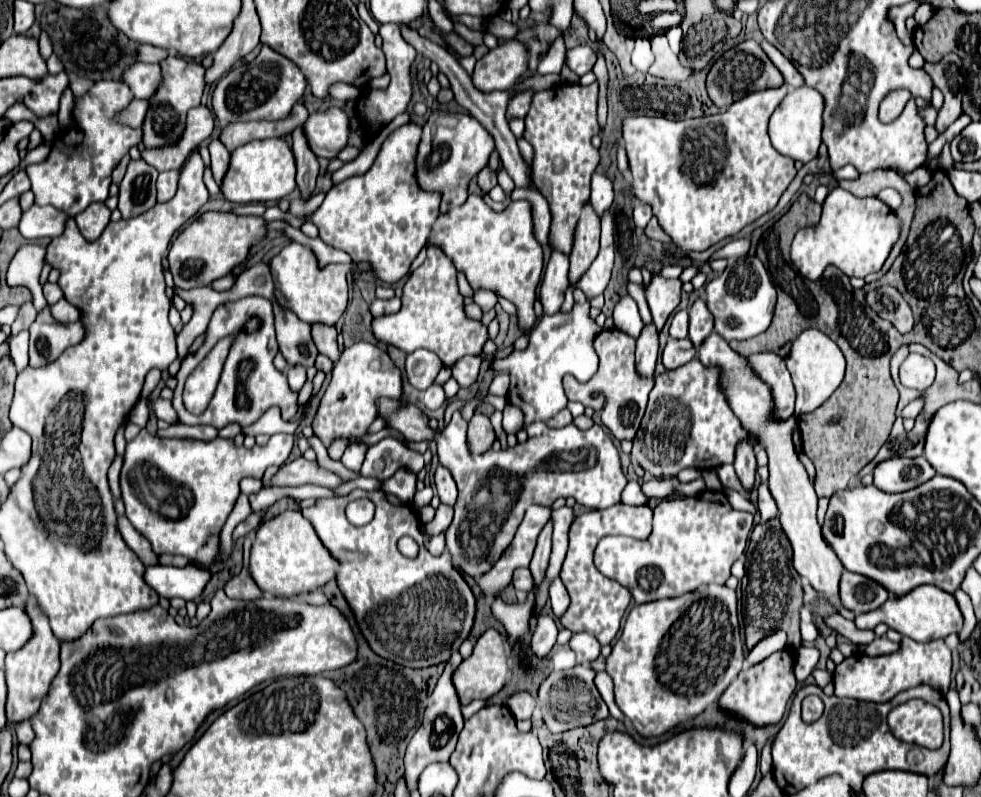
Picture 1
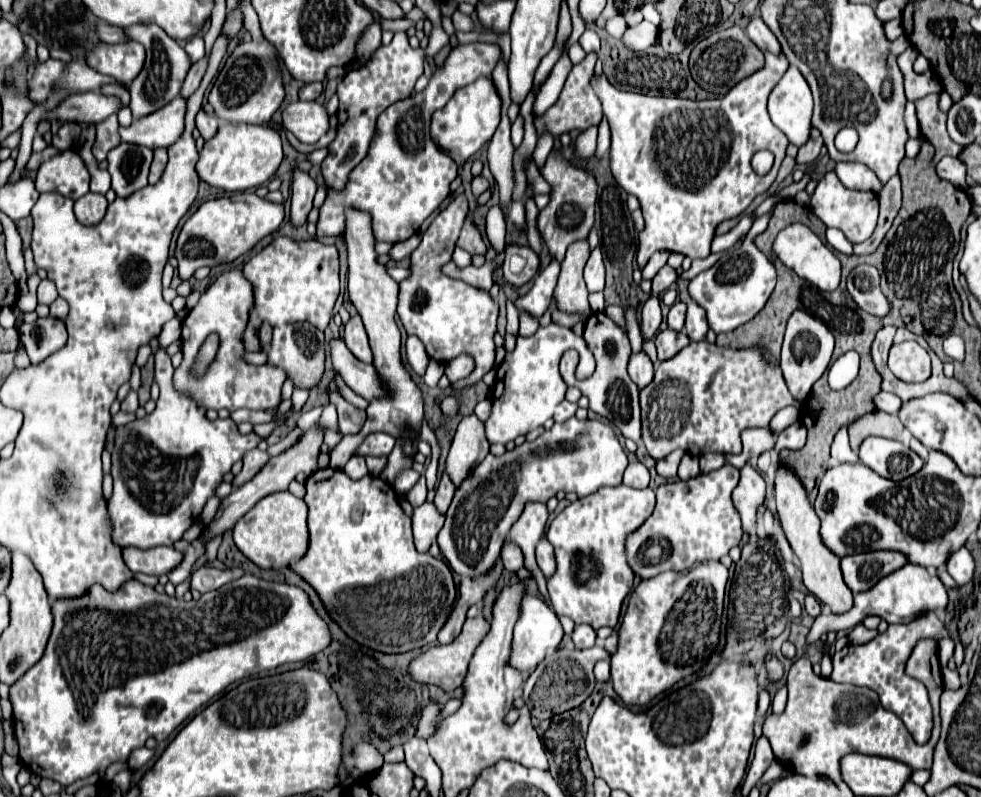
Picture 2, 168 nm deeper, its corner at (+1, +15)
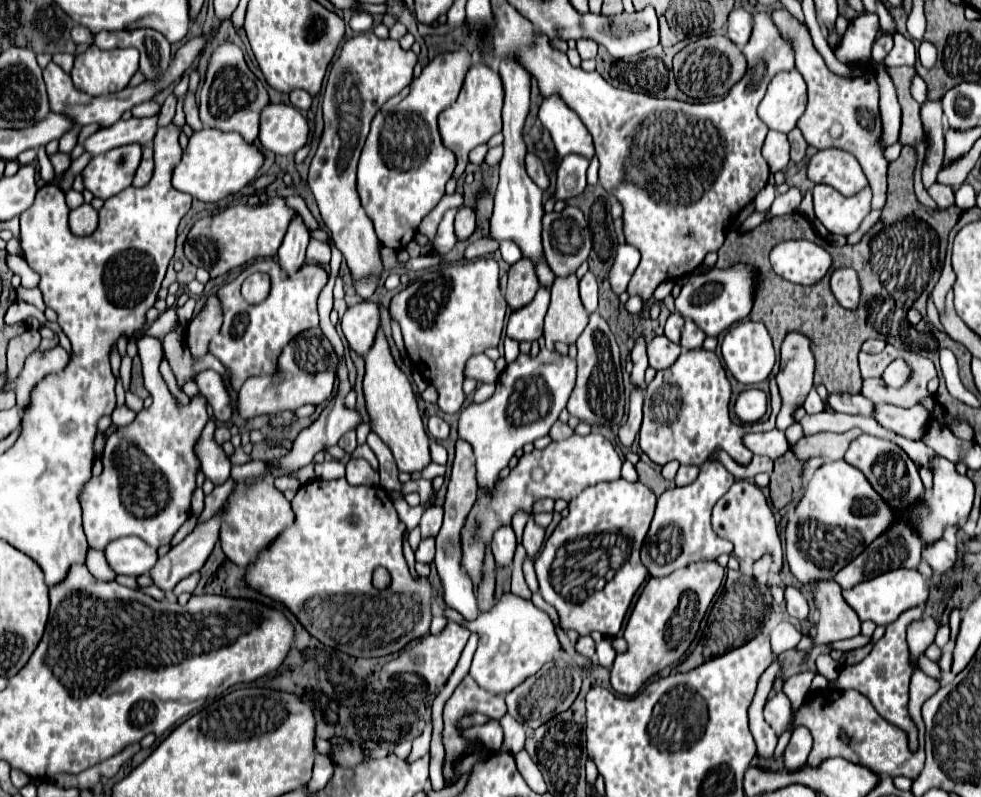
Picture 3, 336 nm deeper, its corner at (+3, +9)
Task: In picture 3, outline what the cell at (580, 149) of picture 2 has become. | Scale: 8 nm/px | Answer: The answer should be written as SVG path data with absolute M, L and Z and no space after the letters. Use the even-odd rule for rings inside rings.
M567 155L563 157L563 163L557 169L557 183L555 193L545 203L545 211L553 211L555 201L565 201L571 197L577 197L585 189L585 171L589 167L589 161L581 155Z

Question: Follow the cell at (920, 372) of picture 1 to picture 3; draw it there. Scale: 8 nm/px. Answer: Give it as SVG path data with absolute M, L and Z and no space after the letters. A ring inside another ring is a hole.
M897 359L897 361L893 361L893 363L885 369L883 381L885 381L889 387L901 387L901 385L907 381L907 375L909 375L907 365L905 365L901 359Z

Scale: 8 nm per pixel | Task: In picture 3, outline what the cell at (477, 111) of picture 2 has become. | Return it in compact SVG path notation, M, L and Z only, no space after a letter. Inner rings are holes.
M473 61L465 73L465 81L457 101L439 115L439 131L443 145L449 147L457 159L467 159L467 153L487 143L495 133L501 131L501 107L503 107L503 83L497 71L493 71L483 61Z

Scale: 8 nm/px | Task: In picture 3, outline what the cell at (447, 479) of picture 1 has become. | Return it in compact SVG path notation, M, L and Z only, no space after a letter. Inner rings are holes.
M437 505L429 507L429 509L423 513L421 521L419 521L421 537L423 537L423 539L425 539L425 537L437 537L439 529L441 529L441 521L443 521L443 507L437 507Z

